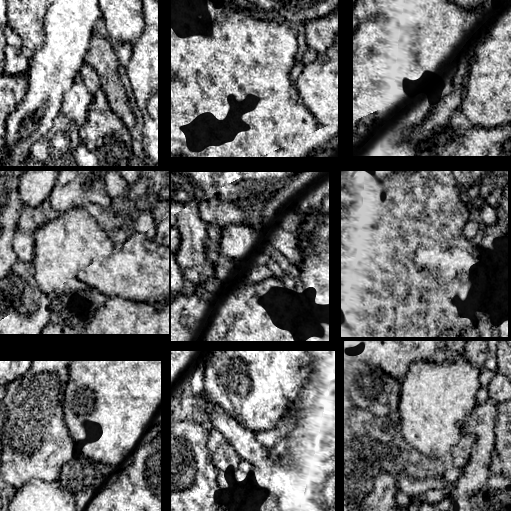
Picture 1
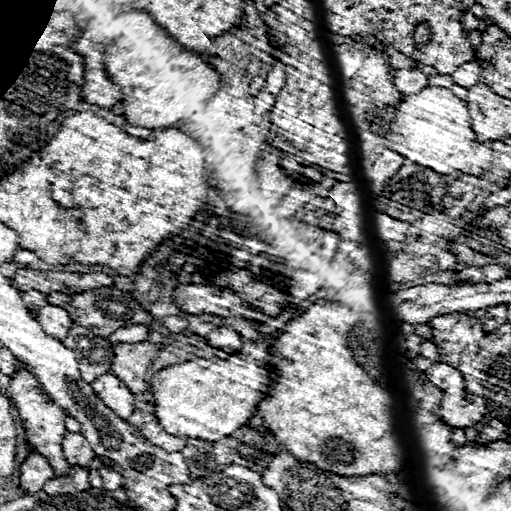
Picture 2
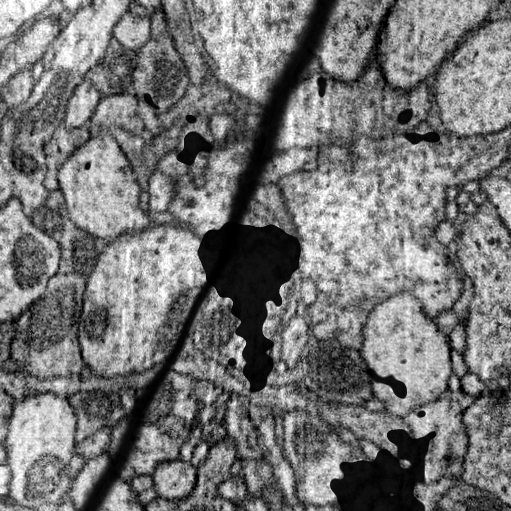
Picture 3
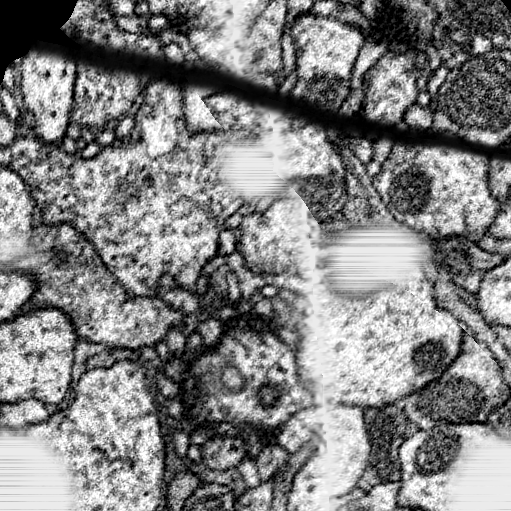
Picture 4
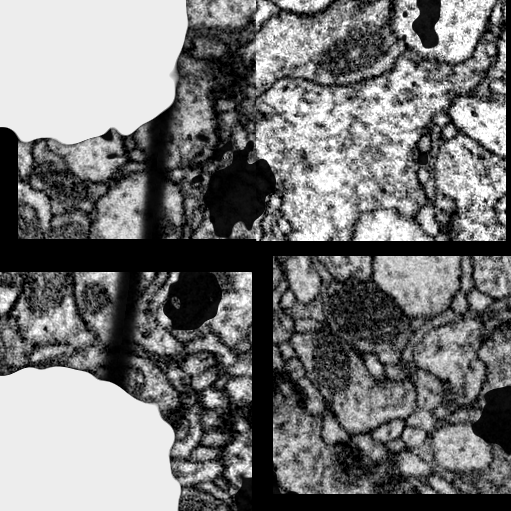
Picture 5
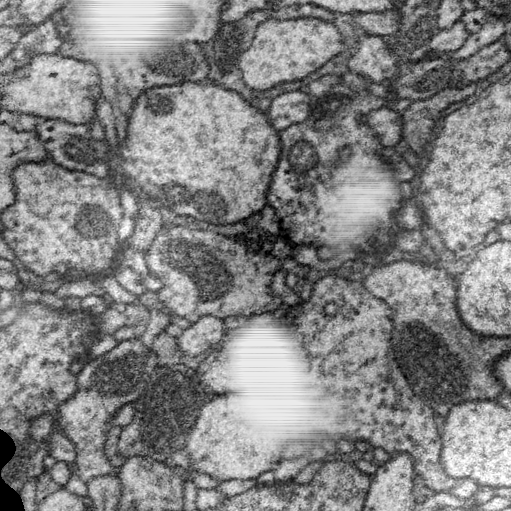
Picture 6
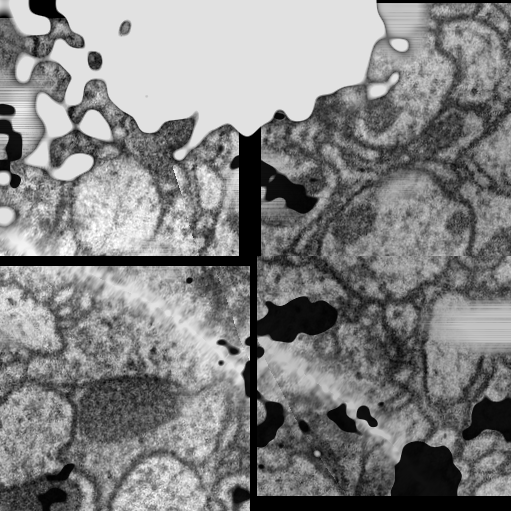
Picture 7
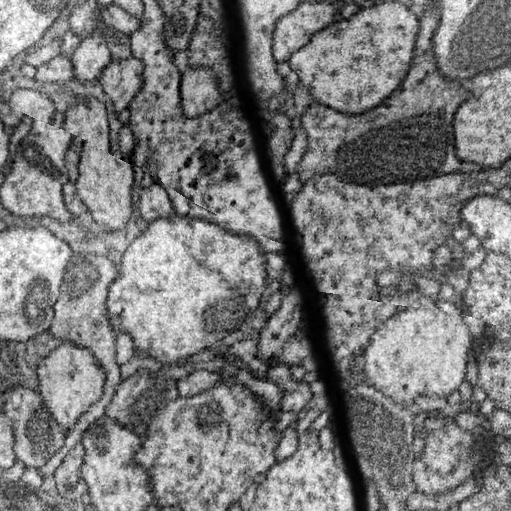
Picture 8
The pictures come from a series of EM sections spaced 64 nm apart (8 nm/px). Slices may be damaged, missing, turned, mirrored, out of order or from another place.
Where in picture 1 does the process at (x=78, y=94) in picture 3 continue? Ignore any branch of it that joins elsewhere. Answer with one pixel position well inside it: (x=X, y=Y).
(x=36, y=186)

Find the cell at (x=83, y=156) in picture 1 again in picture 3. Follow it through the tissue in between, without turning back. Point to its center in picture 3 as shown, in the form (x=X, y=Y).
(x=147, y=113)

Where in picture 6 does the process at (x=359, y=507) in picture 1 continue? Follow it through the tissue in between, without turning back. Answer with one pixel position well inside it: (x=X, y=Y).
(x=108, y=382)

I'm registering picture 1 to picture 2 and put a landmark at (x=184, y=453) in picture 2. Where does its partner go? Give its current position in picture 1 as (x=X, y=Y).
(x=16, y=263)

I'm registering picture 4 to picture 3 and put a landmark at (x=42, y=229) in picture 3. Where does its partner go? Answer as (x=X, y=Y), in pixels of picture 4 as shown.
(x=400, y=469)

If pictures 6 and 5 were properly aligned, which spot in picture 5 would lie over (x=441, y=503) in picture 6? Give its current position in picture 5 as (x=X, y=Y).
(x=497, y=70)

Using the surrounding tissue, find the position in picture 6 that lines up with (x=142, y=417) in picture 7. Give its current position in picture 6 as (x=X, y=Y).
(x=434, y=345)

